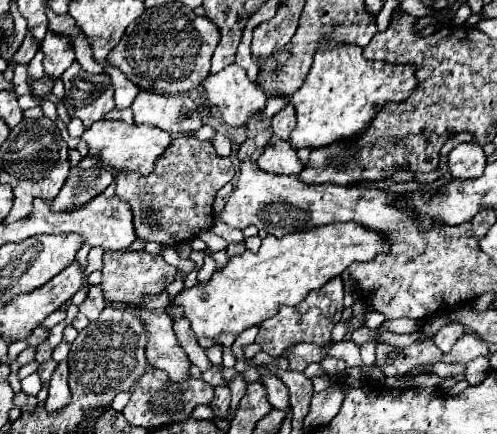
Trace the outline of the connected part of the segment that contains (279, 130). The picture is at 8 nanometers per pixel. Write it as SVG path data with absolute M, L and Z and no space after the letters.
M288 104L286 108L282 108L282 112L278 112L274 116L274 120L272 120L272 132L278 138L286 140L290 136L290 130L294 128L294 124L296 124L296 110L294 110L292 104Z

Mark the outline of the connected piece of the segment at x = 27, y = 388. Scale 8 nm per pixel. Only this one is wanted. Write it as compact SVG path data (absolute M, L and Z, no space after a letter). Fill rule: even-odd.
M37 372L32 373L21 381L22 390L29 394L36 396L42 388L42 381Z

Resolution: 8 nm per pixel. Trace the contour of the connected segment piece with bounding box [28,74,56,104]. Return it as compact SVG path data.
M44 74L44 78L38 78L38 80L34 80L34 78L28 78L30 80L30 86L32 86L32 96L42 104L42 102L46 102L46 96L48 94L52 94L52 86L54 86L54 82L56 82L56 78L52 78L52 76L46 76Z

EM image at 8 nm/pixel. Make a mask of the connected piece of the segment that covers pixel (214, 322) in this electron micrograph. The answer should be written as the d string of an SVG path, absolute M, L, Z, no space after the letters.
M344 222L344 224L330 224L322 228L310 228L306 232L286 234L284 238L266 236L262 240L262 246L256 252L246 250L240 256L232 256L226 266L218 268L212 278L206 284L196 284L192 288L184 288L176 298L174 304L168 306L168 314L172 316L174 308L182 308L184 316L192 322L192 332L196 338L218 338L222 334L238 336L250 326L258 326L264 320L272 318L278 312L278 306L296 306L310 290L322 288L330 278L340 276L352 262L366 262L372 260L376 254L388 252L388 240L382 238L376 232L370 232L368 228L362 228L360 224Z

